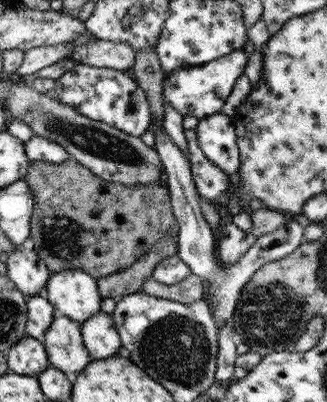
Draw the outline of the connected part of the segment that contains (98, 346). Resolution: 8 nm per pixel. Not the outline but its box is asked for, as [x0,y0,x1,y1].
[81,311,121,360]

